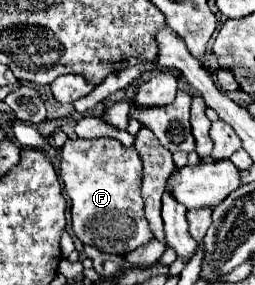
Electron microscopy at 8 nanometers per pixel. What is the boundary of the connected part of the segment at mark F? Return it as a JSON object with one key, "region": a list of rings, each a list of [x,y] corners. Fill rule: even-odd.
{"region":[[[70,139],[60,151],[60,177],[72,201],[72,229],[84,243],[102,253],[126,255],[150,243],[152,231],[144,217],[140,197],[142,159],[134,147],[124,147],[118,139]]]}

